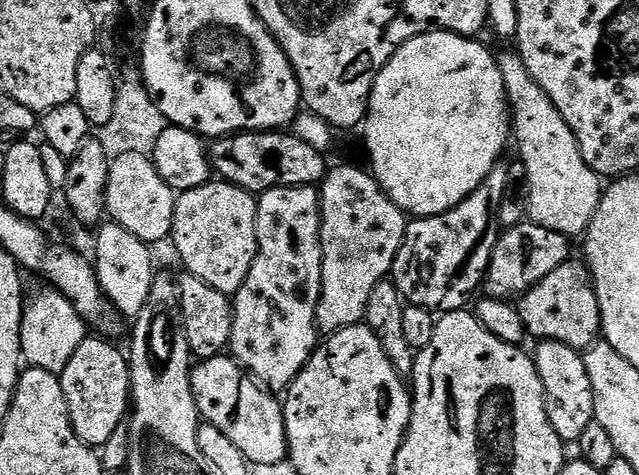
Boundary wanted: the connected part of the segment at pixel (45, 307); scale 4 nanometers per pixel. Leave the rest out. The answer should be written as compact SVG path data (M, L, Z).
M55 289L47 290L27 300L22 317L22 359L28 367L46 369L46 373L60 376L66 365L70 365L70 357L78 353L78 345L89 338L90 331L78 309L74 309L63 293Z

